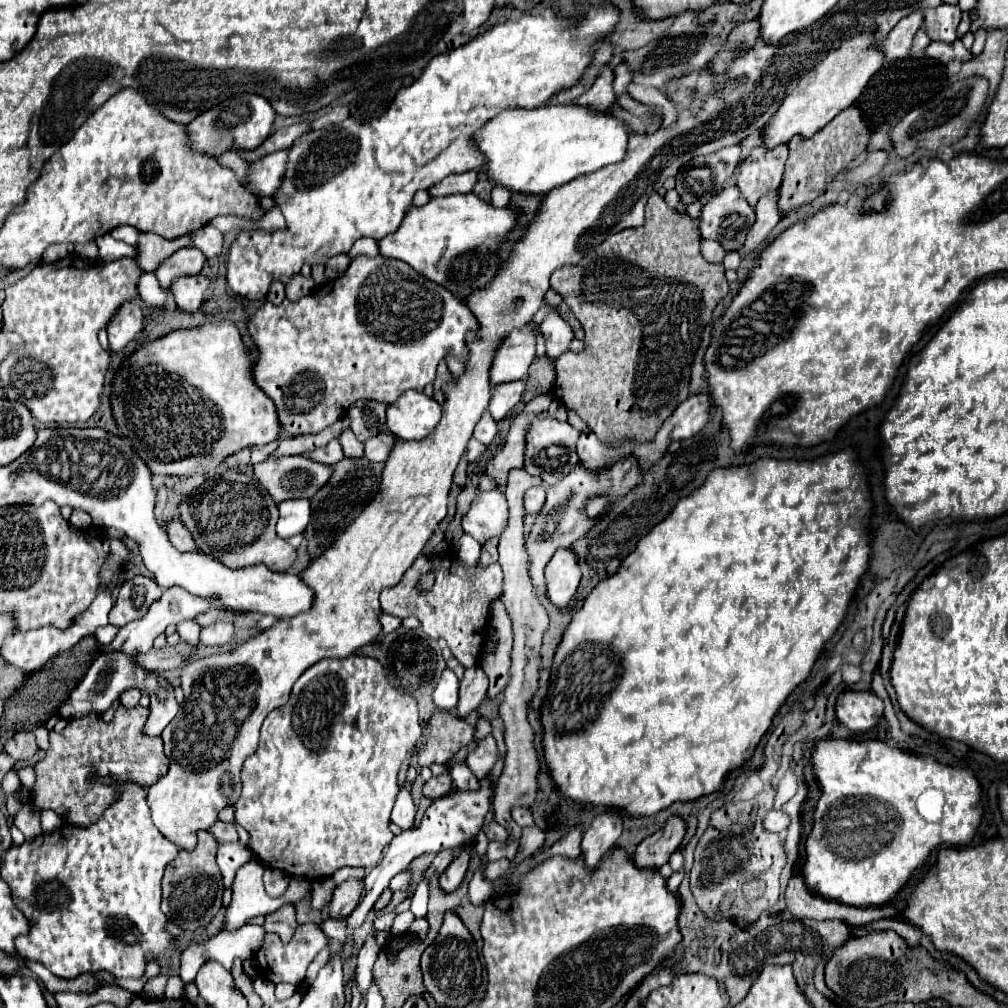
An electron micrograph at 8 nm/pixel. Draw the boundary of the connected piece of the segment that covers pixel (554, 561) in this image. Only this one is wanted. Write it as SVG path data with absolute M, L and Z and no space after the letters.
M558 549L546 565L548 599L556 607L566 607L580 585L580 567L572 549Z

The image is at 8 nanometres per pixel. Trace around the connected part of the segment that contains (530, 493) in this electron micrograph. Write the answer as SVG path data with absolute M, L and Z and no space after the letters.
M534 487L526 491L524 497L524 511L526 513L538 513L546 501L546 489L544 487Z

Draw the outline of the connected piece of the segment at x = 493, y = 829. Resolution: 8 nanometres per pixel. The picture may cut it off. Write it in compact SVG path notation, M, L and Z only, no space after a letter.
M490 823L488 829L486 829L486 833L488 833L490 841L500 841L500 843L508 841L508 831L502 825L498 825L498 823Z

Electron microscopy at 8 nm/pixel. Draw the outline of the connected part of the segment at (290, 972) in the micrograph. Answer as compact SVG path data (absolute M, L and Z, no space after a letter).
M304 923L304 925L298 925L292 939L284 945L278 935L274 933L268 933L266 939L264 939L264 945L262 949L256 953L256 967L258 967L258 973L262 977L266 977L270 983L278 985L278 983L292 983L292 985L300 985L304 981L304 975L306 975L306 969L308 965L312 963L312 959L324 949L328 947L328 937L326 933L316 925L316 923Z

